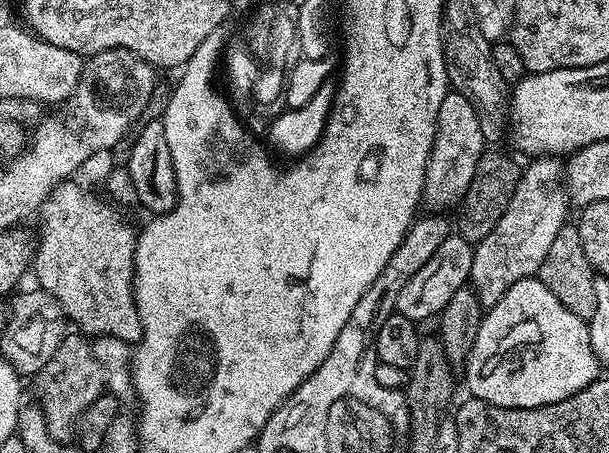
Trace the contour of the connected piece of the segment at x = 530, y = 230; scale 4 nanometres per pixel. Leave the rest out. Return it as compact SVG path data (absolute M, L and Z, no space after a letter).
M549 154L530 160L533 161L529 165L527 163L524 165L521 181L515 186L515 194L511 198L507 210L499 218L495 230L491 230L491 234L487 234L487 238L480 240L473 249L469 284L481 303L482 309L485 310L493 308L495 302L499 302L499 298L503 298L503 294L507 294L507 290L511 286L515 286L515 282L528 280L540 273L543 258L547 258L547 249L551 247L551 242L555 242L559 230L566 224L568 216L565 215L568 214L569 208L571 209L566 189L562 185L561 188L557 185L563 180L562 161L557 161L560 159Z

